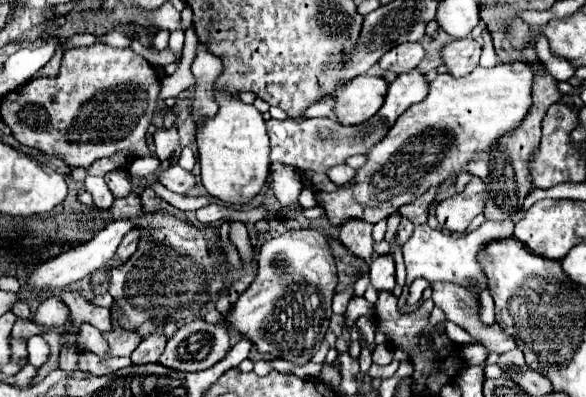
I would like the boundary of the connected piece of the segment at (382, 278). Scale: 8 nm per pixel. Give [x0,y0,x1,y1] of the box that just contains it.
[370,254,396,290]

